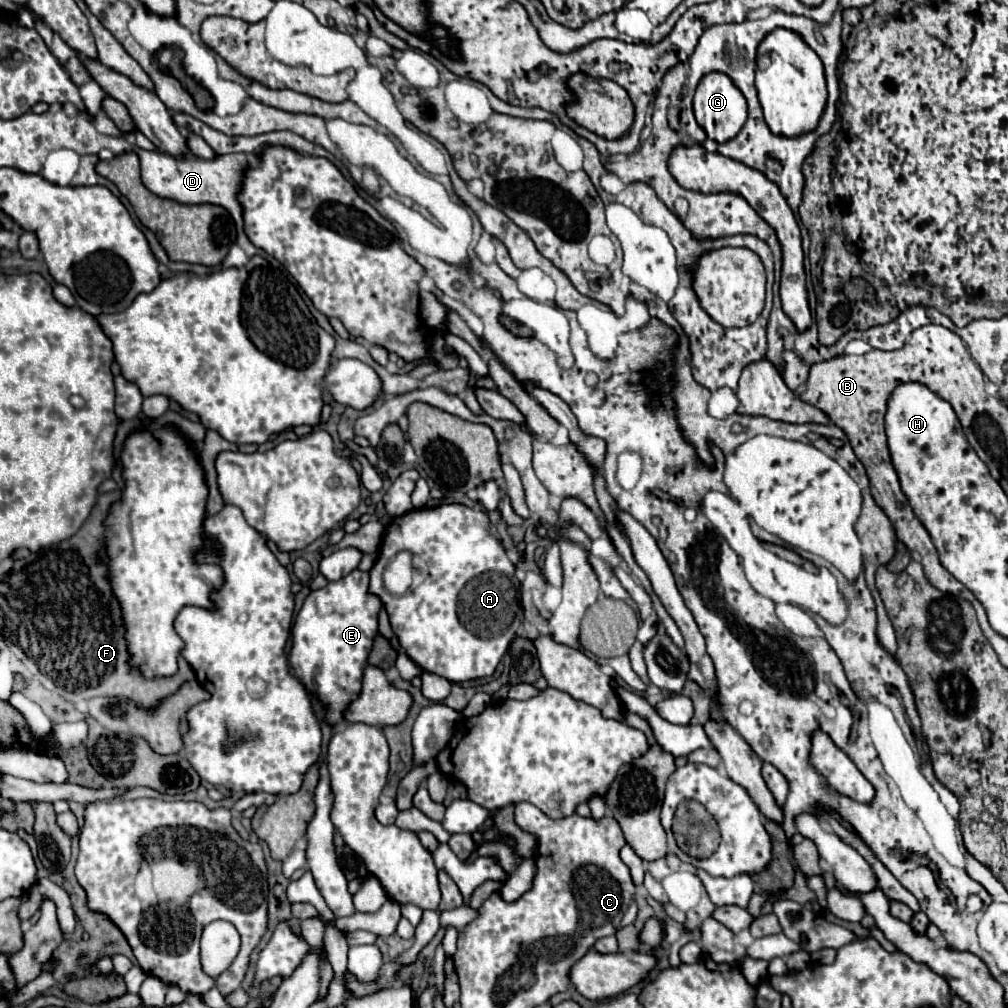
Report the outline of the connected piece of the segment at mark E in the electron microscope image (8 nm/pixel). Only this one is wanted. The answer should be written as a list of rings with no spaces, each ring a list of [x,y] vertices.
[[[351,571],[347,577],[329,583],[319,591],[311,591],[305,599],[297,619],[293,623],[293,647],[289,653],[289,665],[293,675],[307,687],[309,693],[317,695],[323,703],[327,703],[327,723],[335,723],[343,719],[343,709],[359,695],[361,691],[361,671],[365,667],[367,655],[373,647],[373,637],[377,637],[377,615],[381,611],[381,601],[369,593],[369,573]]]

